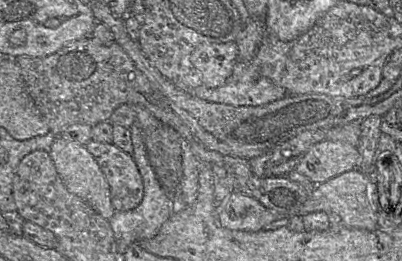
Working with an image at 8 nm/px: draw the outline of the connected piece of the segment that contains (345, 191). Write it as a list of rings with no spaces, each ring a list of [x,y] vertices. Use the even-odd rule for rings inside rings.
[[[353,169],[344,172],[328,181],[318,184],[312,192],[306,203],[304,204],[304,214],[316,211],[325,213],[336,213],[343,221],[343,225],[349,228],[365,229],[374,231],[378,229],[378,216],[376,210],[377,188],[371,180],[375,179],[374,172],[361,171]]]

